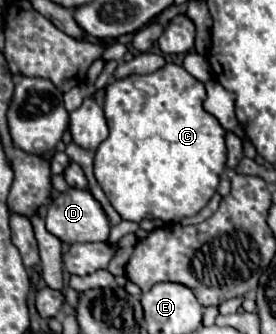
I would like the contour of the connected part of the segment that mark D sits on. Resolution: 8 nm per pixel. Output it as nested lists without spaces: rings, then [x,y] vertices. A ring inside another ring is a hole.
[[[69,187],[65,193],[59,193],[49,203],[47,215],[45,215],[47,231],[57,235],[63,243],[87,243],[87,241],[107,241],[109,237],[109,217],[105,215],[101,203],[91,195],[89,189],[77,189]]]

